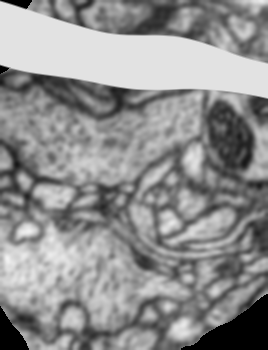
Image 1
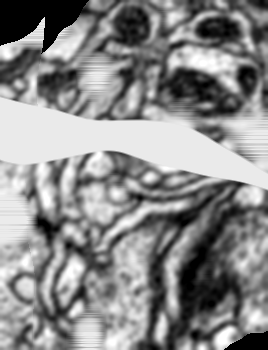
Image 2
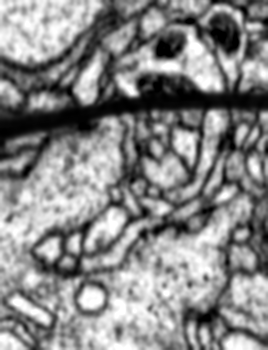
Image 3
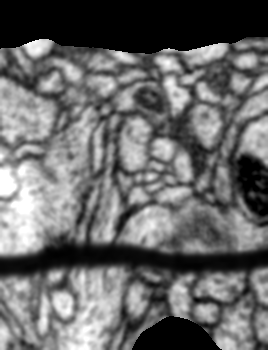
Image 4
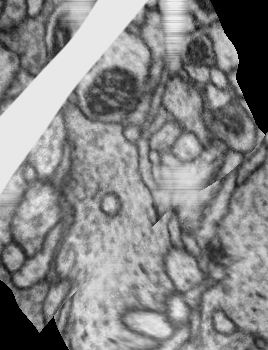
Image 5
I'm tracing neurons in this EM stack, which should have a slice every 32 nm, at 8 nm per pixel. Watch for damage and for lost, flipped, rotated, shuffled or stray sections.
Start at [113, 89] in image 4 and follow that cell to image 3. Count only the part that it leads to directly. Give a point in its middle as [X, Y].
[254, 164]

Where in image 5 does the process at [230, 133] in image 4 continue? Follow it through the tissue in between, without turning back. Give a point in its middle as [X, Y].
[155, 35]

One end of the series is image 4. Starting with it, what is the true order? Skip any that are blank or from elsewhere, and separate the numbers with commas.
4, 5, 1, 3, 2

